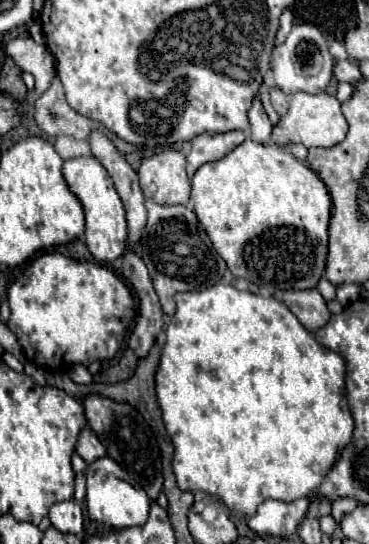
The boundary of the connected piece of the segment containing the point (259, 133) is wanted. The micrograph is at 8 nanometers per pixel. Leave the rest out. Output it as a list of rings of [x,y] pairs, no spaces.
[[[257,98],[253,100],[253,106],[249,108],[249,122],[251,122],[251,138],[255,142],[269,144],[273,124],[271,124],[269,116],[265,114],[265,110],[263,110],[263,106],[261,106],[261,102]]]

